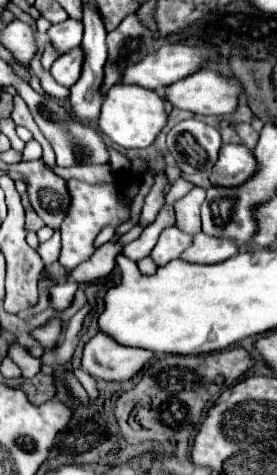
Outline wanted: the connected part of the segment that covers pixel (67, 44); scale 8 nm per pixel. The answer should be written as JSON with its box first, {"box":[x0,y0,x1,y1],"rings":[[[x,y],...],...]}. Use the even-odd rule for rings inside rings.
{"box":[47,18,83,54],"rings":[[[67,18],[65,22],[59,22],[59,24],[53,24],[49,30],[47,30],[47,38],[51,42],[51,46],[59,52],[59,54],[65,54],[73,48],[77,48],[81,44],[81,38],[83,38],[83,24],[79,20],[73,20],[73,18]]]}

